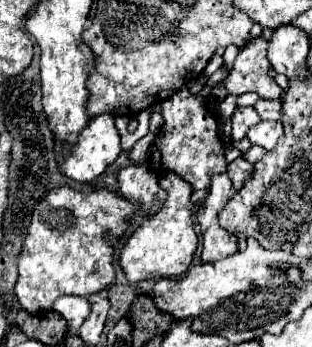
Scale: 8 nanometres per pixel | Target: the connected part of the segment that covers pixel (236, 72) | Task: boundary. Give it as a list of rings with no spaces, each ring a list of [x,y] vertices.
[[[254,37],[250,43],[246,43],[246,47],[240,49],[224,85],[230,95],[256,91],[262,99],[278,99],[284,91],[272,89],[268,71],[268,41],[264,41],[262,37]]]

